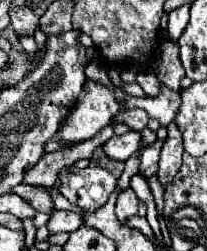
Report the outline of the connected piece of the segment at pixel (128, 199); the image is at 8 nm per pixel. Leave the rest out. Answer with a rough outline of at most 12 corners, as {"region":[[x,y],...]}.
{"region":[[133,189],[117,195],[117,217],[123,223],[137,215],[139,199]]}

